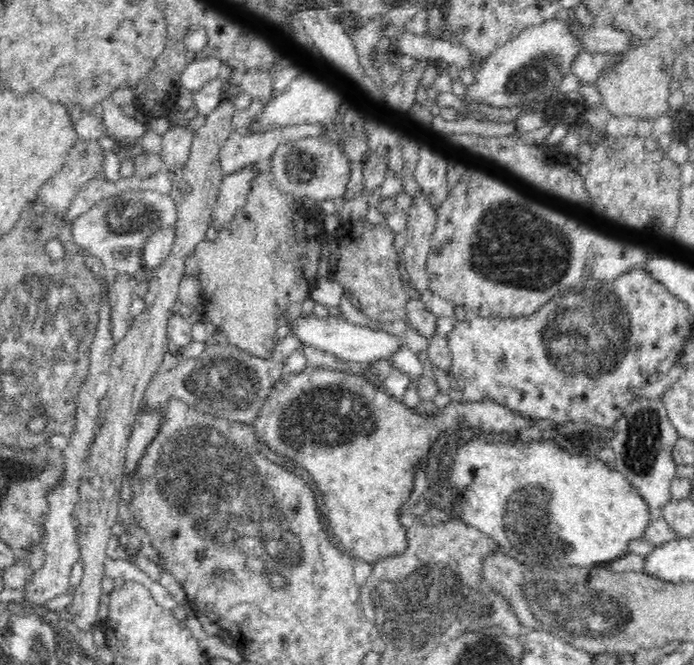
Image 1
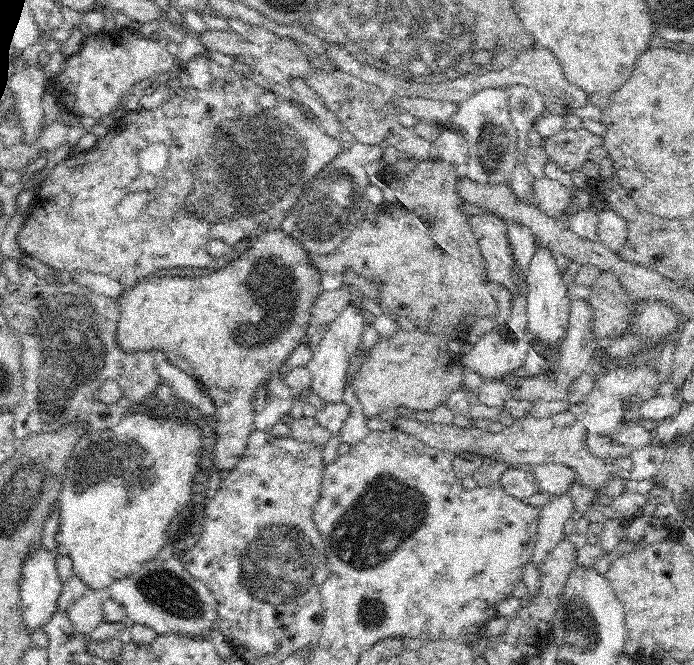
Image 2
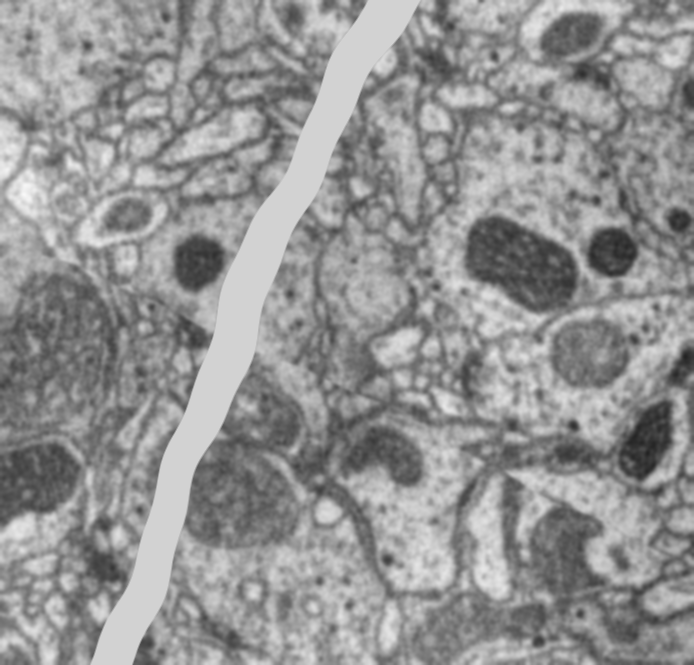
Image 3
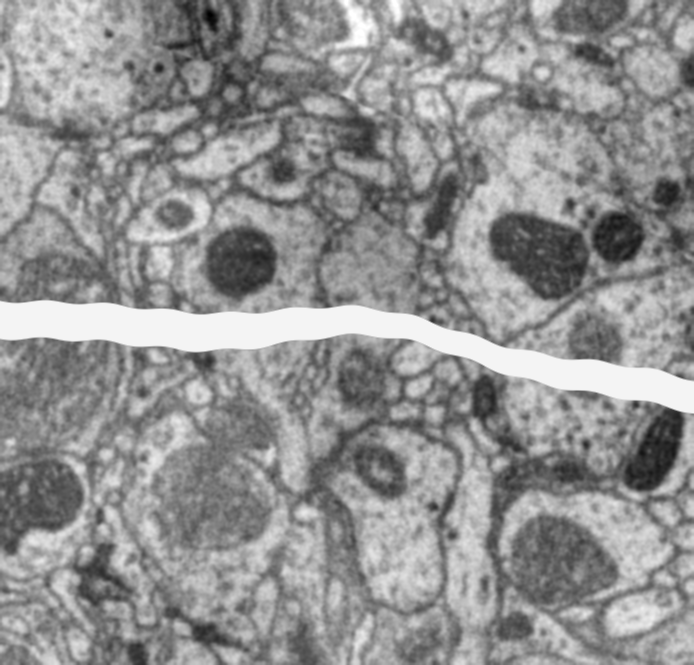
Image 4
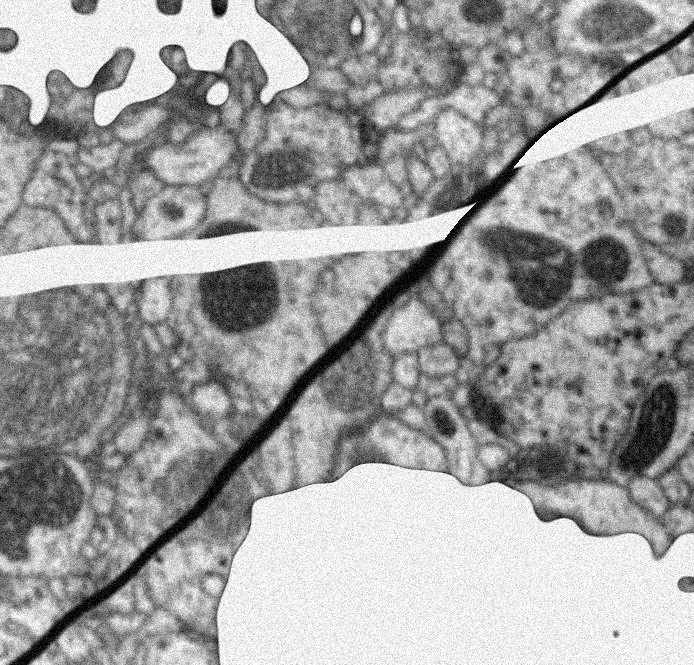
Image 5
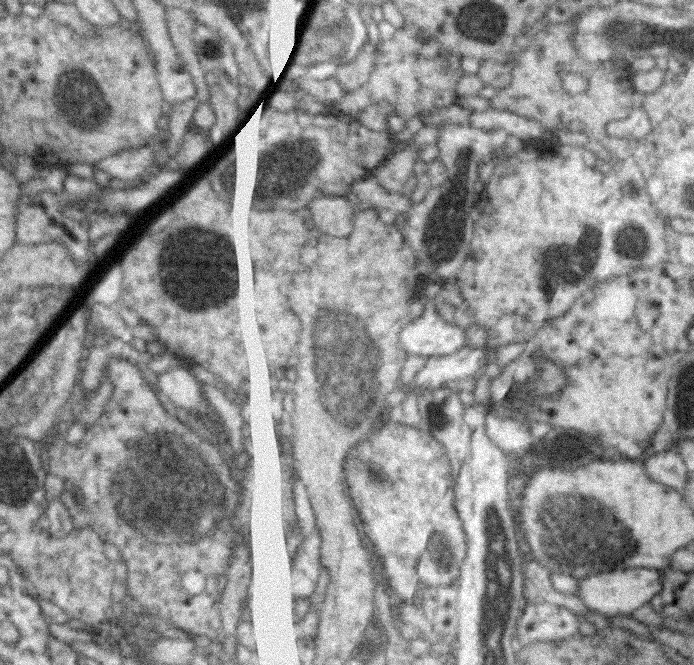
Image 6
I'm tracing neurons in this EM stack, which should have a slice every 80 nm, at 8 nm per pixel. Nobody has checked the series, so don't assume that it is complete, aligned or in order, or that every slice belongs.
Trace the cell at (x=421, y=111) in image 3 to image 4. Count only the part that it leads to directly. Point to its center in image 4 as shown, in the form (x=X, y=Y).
(x=429, y=103)

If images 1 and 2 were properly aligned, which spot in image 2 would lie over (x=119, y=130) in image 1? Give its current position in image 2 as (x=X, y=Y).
(x=580, y=143)

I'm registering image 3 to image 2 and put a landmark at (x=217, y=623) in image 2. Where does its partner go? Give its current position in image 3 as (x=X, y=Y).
(x=660, y=396)

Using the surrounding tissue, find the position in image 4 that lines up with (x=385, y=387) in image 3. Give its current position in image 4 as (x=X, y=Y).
(x=389, y=402)

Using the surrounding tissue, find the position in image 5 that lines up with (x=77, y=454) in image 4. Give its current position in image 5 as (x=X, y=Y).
(x=80, y=455)

